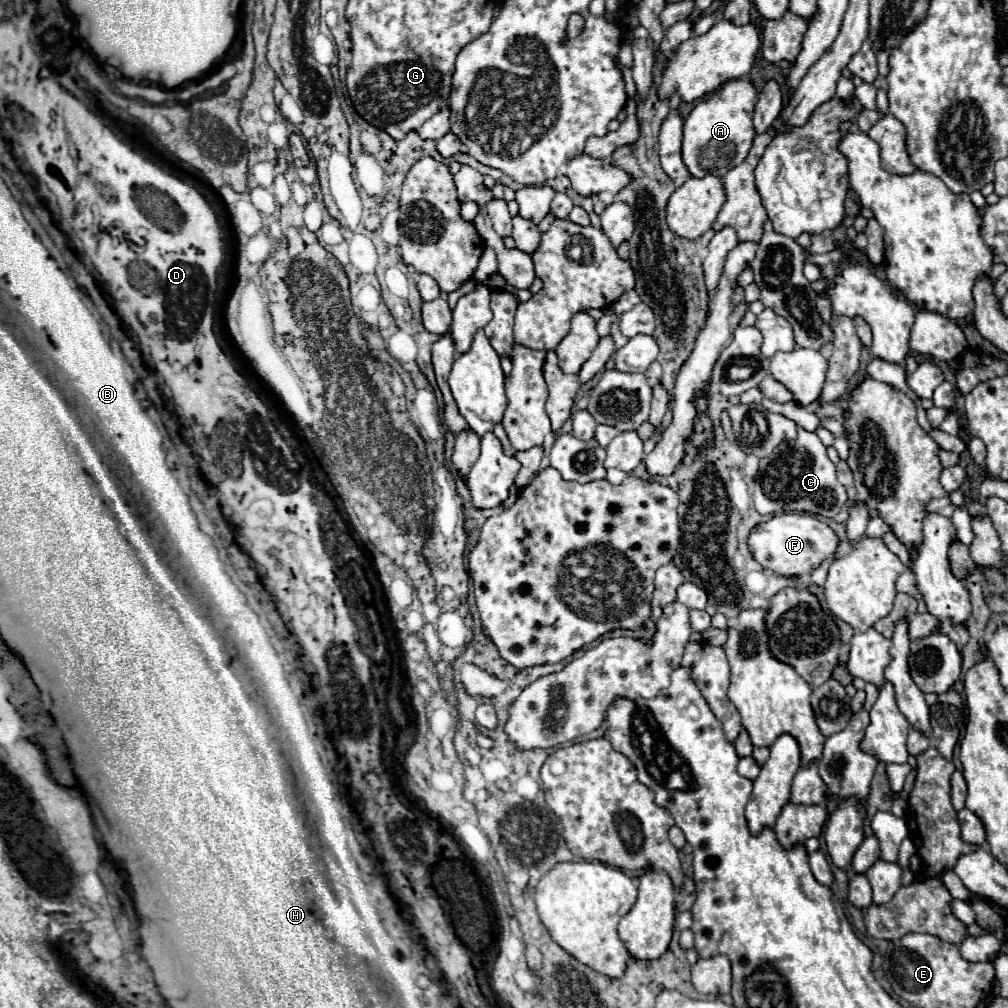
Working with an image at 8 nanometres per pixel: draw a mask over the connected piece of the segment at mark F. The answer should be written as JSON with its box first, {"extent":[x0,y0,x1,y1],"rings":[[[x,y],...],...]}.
{"extent":[748,513,838,577],"rings":[[[780,513],[768,521],[758,523],[748,537],[748,549],[752,557],[764,567],[782,577],[810,575],[824,559],[834,559],[838,551],[836,533],[810,513]]]}

